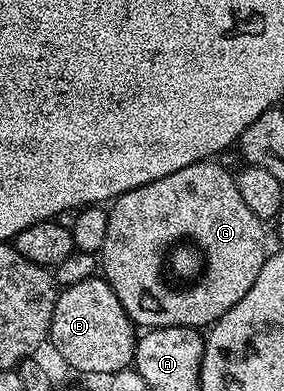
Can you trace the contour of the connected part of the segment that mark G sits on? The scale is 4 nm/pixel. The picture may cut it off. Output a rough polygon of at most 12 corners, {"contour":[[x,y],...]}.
{"contour":[[214,159],[121,194],[101,272],[132,324],[206,329],[265,259]]}

